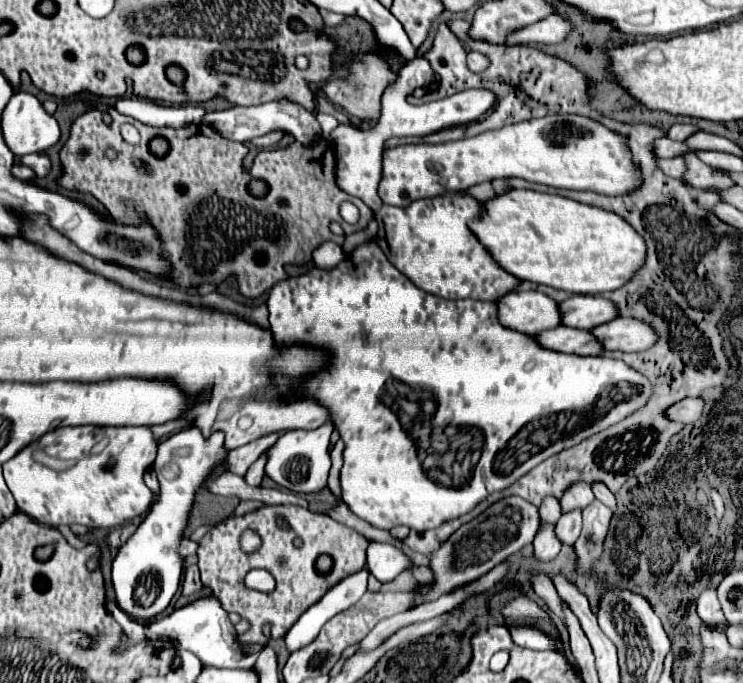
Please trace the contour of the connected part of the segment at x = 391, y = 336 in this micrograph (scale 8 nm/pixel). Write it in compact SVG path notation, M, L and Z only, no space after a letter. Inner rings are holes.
M374 241L362 243L332 271L314 267L304 275L280 281L270 291L268 311L272 337L278 347L304 345L328 353L328 365L294 383L290 391L298 397L308 395L328 409L334 427L346 443L340 471L342 501L378 529L406 525L416 531L426 531L446 519L456 519L472 511L478 501L510 487L510 483L518 481L550 455L618 423L618 419L642 407L652 391L648 379L622 361L542 351L534 343L534 337L506 331L498 323L498 315L494 315L492 301L448 301L418 289L386 259ZM620 383L630 383L638 391L630 399L604 407L606 391ZM416 415L436 427L472 425L484 431L482 455L466 487L452 489L436 485L422 471L412 437Z

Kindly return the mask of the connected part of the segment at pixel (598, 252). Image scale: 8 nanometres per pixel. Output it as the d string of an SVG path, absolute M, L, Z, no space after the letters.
M512 189L486 199L482 213L474 217L468 227L506 273L522 281L532 281L578 295L598 295L622 287L622 283L626 283L626 279L630 279L630 275L642 265L646 255L642 237L622 217L566 197L530 189Z

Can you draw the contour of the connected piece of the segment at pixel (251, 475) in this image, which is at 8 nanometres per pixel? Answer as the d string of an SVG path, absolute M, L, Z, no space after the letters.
M262 453L262 455L250 465L250 469L248 469L248 473L246 473L244 479L246 479L250 485L260 485L262 477L264 477L264 465L266 465L266 453Z

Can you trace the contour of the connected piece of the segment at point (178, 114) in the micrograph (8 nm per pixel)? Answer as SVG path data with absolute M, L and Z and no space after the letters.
M118 99L116 109L122 115L128 115L150 127L186 127L190 123L198 125L206 115L200 105L180 105L180 107L164 107L152 101L140 99Z

